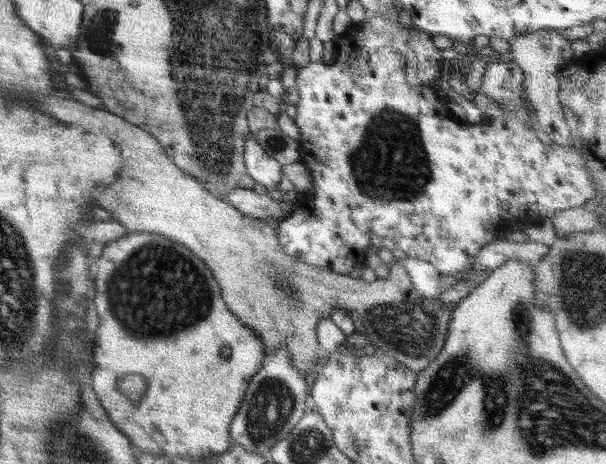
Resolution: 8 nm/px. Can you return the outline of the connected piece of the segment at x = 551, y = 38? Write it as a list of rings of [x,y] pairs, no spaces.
[[[539,30],[527,32],[523,36],[515,36],[509,40],[509,52],[513,60],[519,65],[525,74],[525,89],[528,100],[535,109],[536,121],[543,128],[543,132],[551,138],[551,142],[557,145],[571,145],[571,130],[563,117],[562,106],[559,102],[560,91],[559,77],[555,75],[561,62],[570,61],[573,58],[571,42],[561,36],[563,30]]]

